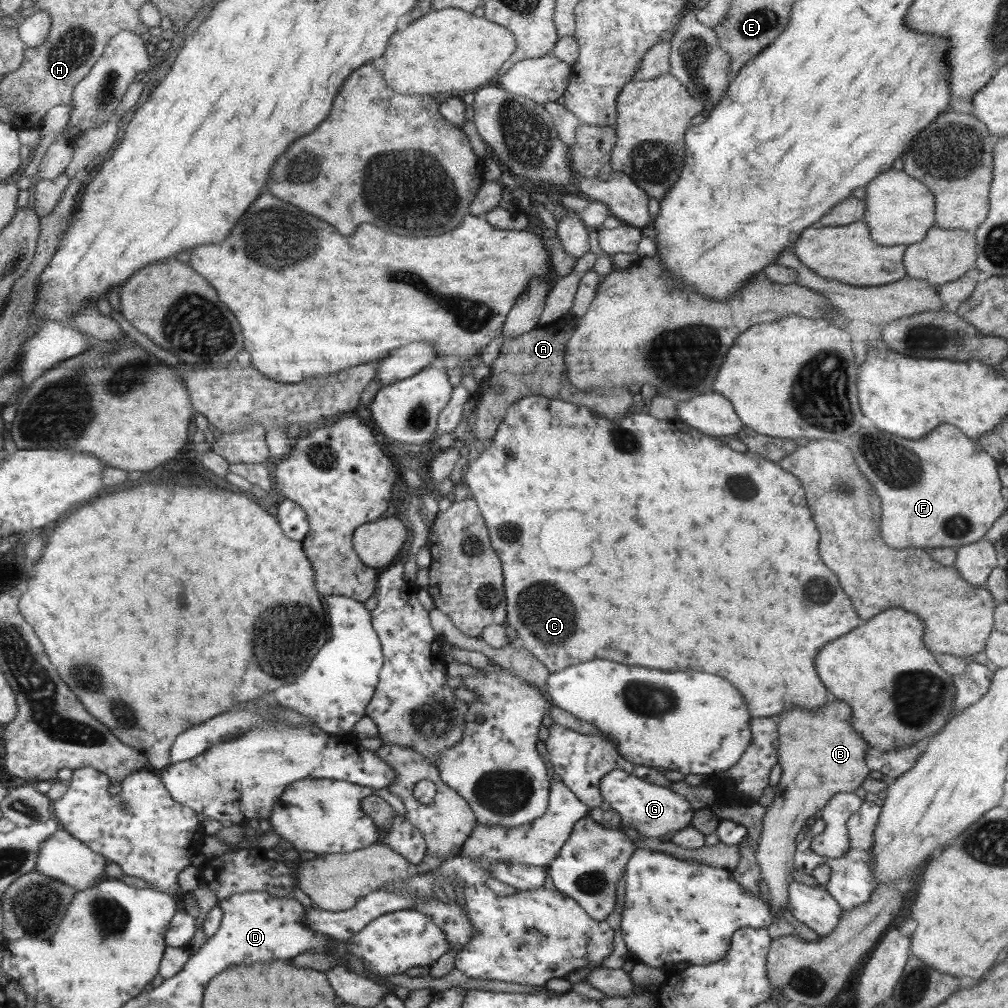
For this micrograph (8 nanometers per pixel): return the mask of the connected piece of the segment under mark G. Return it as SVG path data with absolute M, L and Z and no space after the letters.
M622 770L608 772L600 780L601 797L610 804L611 811L615 810L622 819L622 824L634 828L648 838L660 838L669 832L675 833L690 827L692 816L696 812L684 794L644 780Z

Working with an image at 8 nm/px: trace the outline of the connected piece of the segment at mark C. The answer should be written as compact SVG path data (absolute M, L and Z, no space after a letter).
M528 396L507 408L490 446L482 448L478 458L469 463L464 470L462 483L468 487L470 498L476 500L488 529L491 547L502 562L507 602L505 625L516 630L519 645L529 650L551 673L594 658L644 668L690 668L712 672L728 678L740 690L748 704L748 712L754 718L774 716L790 706L817 710L826 703L826 688L818 678L814 656L826 642L832 642L856 628L860 620L836 576L818 556L820 534L810 516L801 480L791 472L784 472L779 464L750 450L743 453L734 451L719 438L696 432L694 427L678 424L678 420L630 413L616 422L600 418L600 415L580 404L544 396Z

